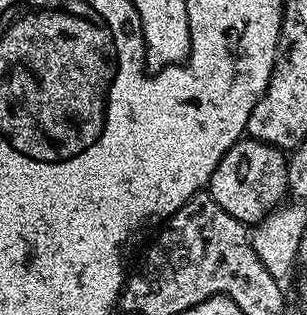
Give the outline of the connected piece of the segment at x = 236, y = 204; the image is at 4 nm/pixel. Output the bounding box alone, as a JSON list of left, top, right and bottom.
[209,137,287,225]

